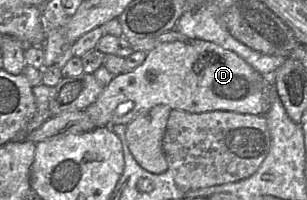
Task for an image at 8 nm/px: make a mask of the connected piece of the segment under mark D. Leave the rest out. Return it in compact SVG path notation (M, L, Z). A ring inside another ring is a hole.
M201 39L172 41L158 45L147 54L144 62L129 72L115 75L98 98L84 109L96 127L128 124L137 115L156 105L167 105L190 113L233 111L243 114L265 115L272 102L273 75L262 75L235 52Z

